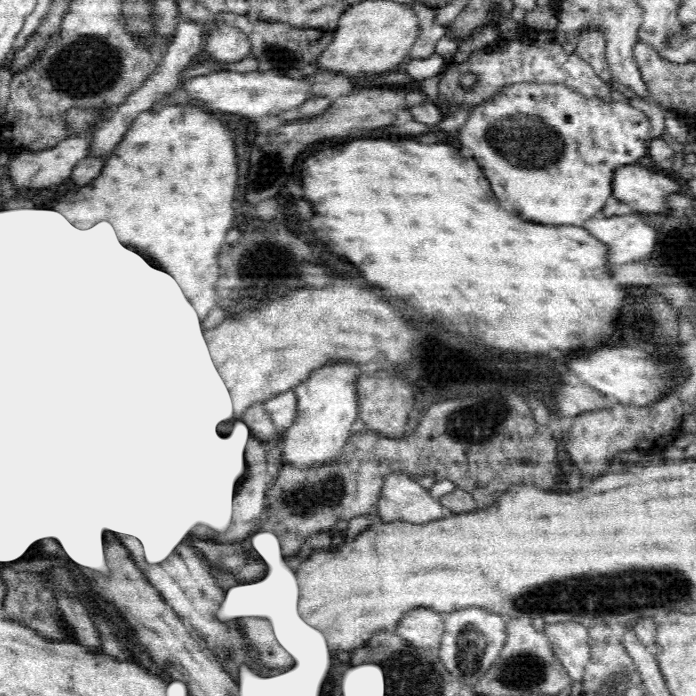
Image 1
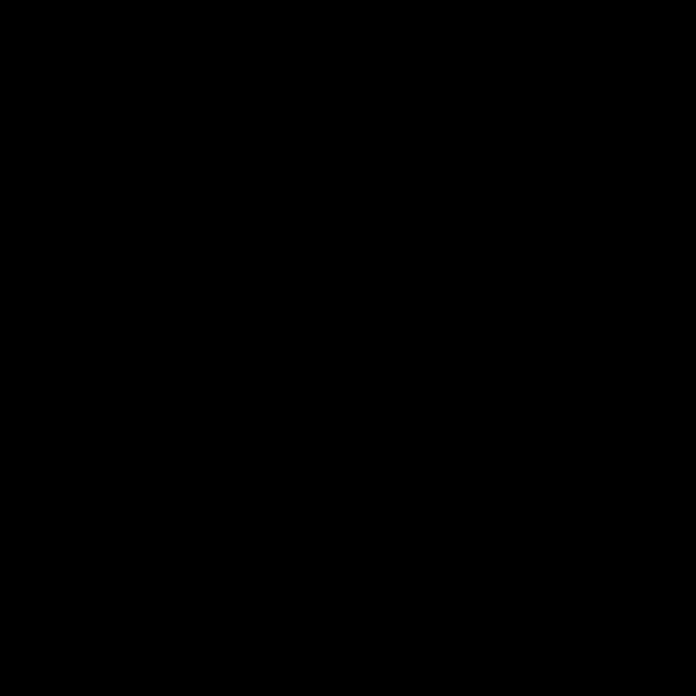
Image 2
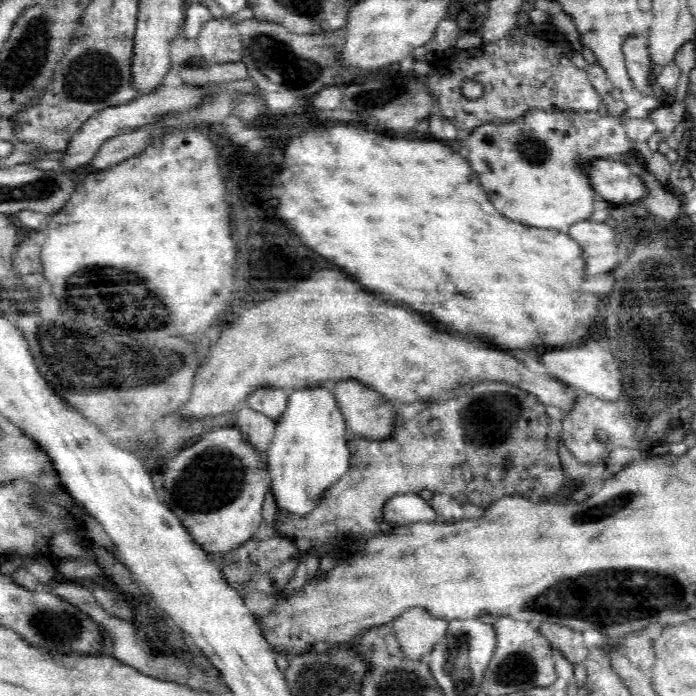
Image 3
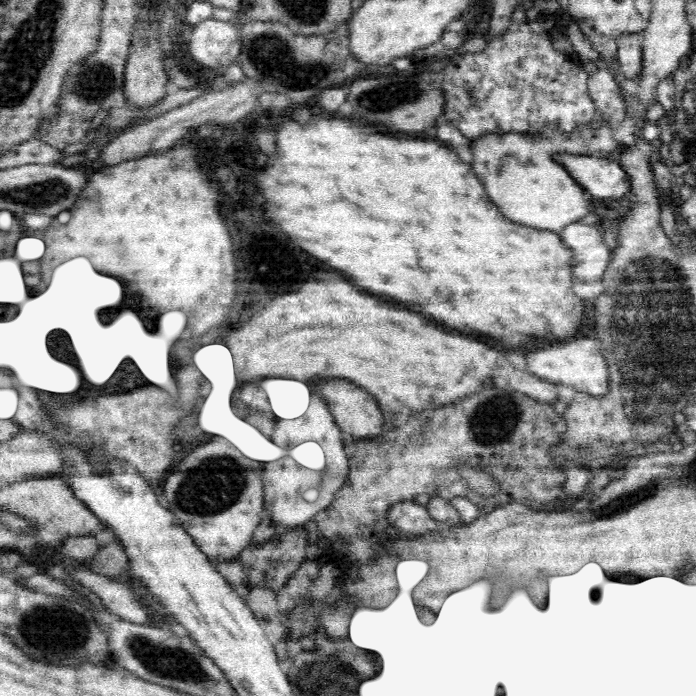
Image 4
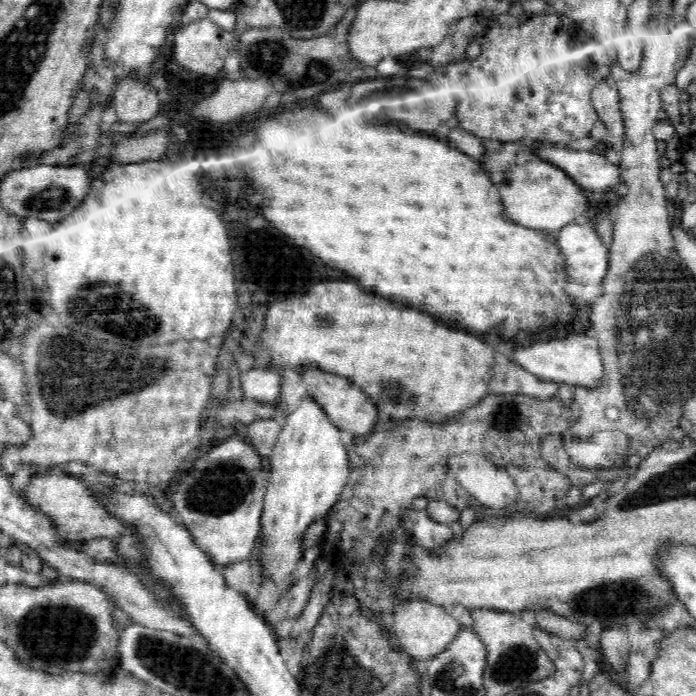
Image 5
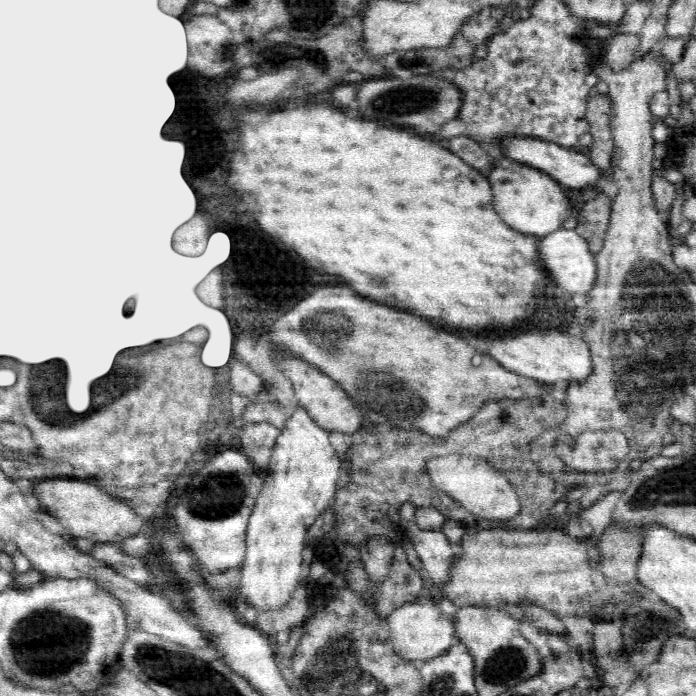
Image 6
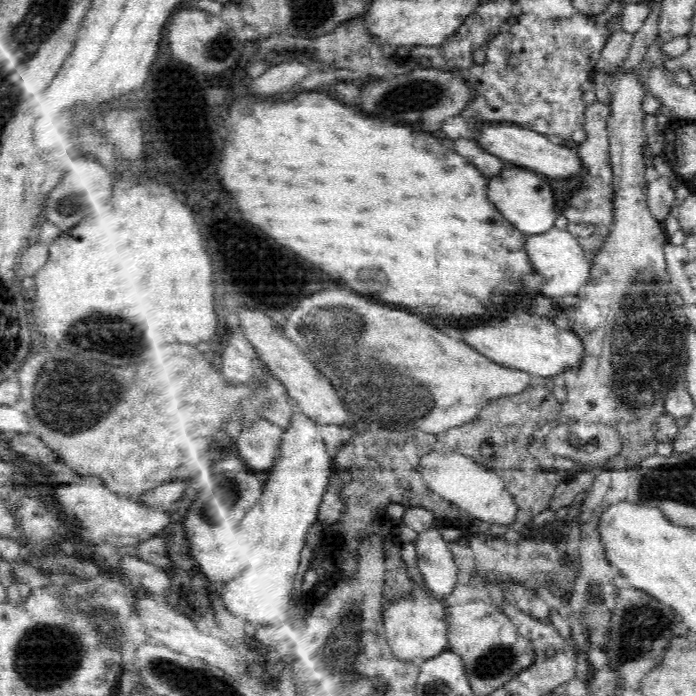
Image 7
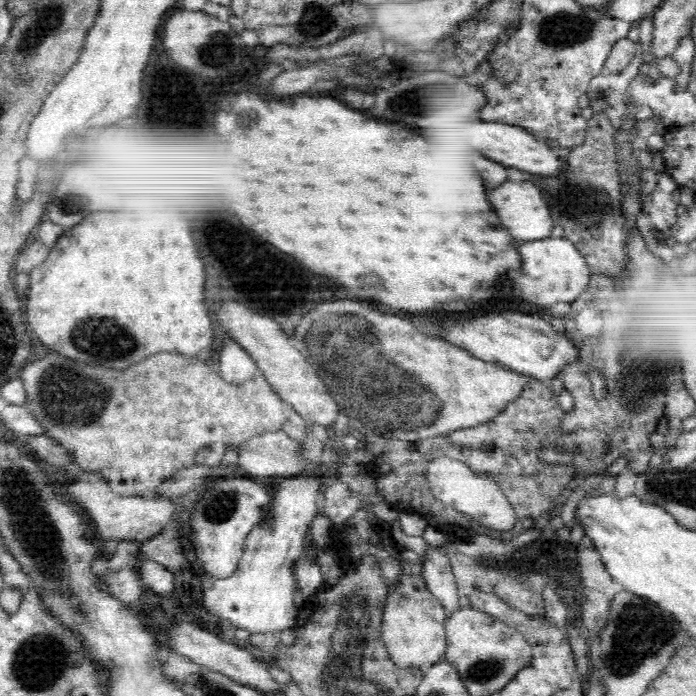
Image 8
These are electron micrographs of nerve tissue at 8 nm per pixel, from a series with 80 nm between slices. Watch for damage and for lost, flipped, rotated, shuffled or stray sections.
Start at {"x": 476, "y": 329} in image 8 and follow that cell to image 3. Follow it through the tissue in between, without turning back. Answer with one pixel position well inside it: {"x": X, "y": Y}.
{"x": 590, "y": 368}

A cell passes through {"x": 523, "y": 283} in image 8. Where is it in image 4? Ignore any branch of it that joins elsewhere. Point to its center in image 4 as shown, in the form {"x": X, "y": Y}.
{"x": 591, "y": 256}

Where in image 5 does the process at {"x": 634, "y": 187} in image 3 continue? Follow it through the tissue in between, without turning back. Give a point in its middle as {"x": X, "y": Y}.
{"x": 590, "y": 170}

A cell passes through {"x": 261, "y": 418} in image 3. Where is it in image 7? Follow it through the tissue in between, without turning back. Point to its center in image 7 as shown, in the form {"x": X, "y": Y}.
{"x": 259, "y": 446}

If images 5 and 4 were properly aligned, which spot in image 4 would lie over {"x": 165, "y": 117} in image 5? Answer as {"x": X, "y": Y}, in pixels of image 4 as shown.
{"x": 170, "y": 115}

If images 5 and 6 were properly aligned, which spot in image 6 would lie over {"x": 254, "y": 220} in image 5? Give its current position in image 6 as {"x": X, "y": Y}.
{"x": 249, "y": 222}

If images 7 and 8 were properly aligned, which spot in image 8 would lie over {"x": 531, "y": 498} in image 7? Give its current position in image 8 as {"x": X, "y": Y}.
{"x": 533, "y": 502}

